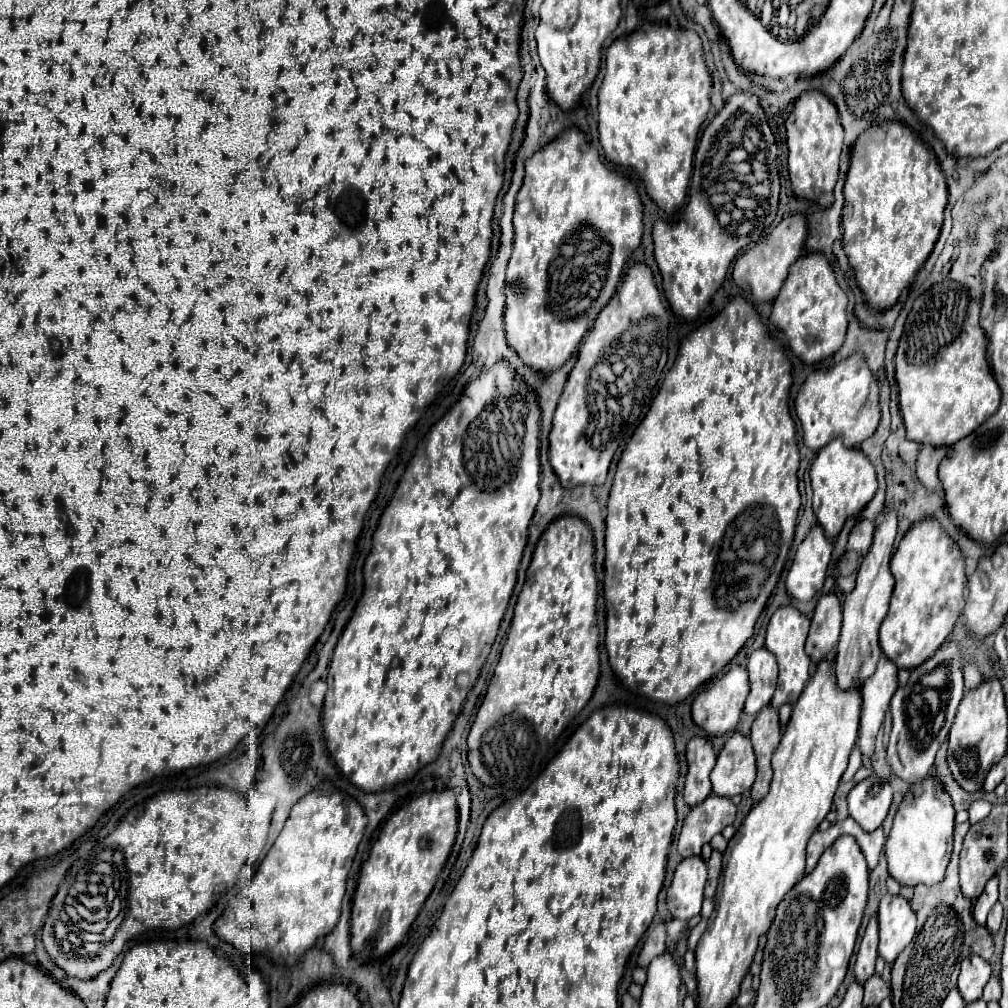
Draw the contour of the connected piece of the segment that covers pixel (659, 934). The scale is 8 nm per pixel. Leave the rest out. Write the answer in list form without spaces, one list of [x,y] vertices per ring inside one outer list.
[[[661,921],[649,931],[649,935],[647,935],[645,943],[643,943],[643,949],[641,949],[639,957],[637,957],[637,965],[647,967],[653,957],[665,953],[665,941],[667,941],[667,927],[665,927],[665,921]]]

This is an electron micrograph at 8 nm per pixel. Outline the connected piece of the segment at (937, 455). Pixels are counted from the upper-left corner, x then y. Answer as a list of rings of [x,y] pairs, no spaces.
[[[921,445],[917,457],[917,477],[929,491],[939,489],[939,463],[947,457],[947,447]]]

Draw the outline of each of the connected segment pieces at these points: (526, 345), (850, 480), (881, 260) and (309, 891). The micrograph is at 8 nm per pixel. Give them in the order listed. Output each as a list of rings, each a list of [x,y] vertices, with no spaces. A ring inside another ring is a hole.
[[[571,127],[567,131],[563,131],[563,135],[559,135],[559,139],[555,139],[555,143],[547,143],[547,147],[543,147],[543,151],[535,153],[531,159],[527,159],[527,167],[525,167],[525,181],[517,193],[517,201],[515,201],[515,213],[513,213],[513,227],[515,227],[515,241],[513,241],[513,255],[509,259],[509,267],[507,267],[507,281],[505,281],[505,295],[507,295],[507,307],[505,307],[505,331],[507,331],[507,343],[517,351],[517,355],[525,361],[525,365],[533,367],[535,371],[541,373],[551,373],[555,369],[559,369],[577,349],[577,345],[581,343],[583,335],[593,327],[595,317],[599,315],[599,311],[609,303],[609,299],[613,297],[621,275],[623,275],[623,267],[629,259],[629,255],[639,247],[641,243],[641,235],[643,235],[643,205],[637,193],[635,183],[631,183],[625,175],[609,169],[595,147],[589,145],[589,141],[585,139],[585,133],[581,133],[579,129]]]
[[[835,439],[823,447],[811,465],[811,485],[813,485],[813,511],[819,525],[825,529],[829,539],[835,539],[849,515],[859,513],[877,491],[877,473],[869,457],[861,449],[849,449]]]
[[[905,123],[869,127],[851,151],[845,177],[843,247],[873,309],[891,307],[933,251],[947,205],[945,173],[935,153]]]
[[[323,783],[323,787],[315,787],[315,791],[303,795],[303,799],[293,805],[283,831],[275,839],[259,871],[245,889],[229,899],[223,915],[215,921],[215,933],[247,955],[269,953],[275,961],[293,967],[303,951],[313,947],[321,935],[327,935],[337,925],[347,875],[365,827],[367,815],[363,807],[353,797],[335,789],[331,783]]]

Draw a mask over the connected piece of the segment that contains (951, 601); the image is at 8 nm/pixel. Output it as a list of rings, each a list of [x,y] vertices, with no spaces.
[[[923,519],[923,523],[915,523],[911,531],[899,541],[895,555],[891,559],[891,573],[895,577],[895,589],[889,605],[889,613],[879,629],[879,643],[883,653],[901,669],[913,669],[927,661],[951,635],[965,603],[967,591],[967,573],[965,573],[965,557],[959,551],[959,545],[935,523],[935,519]]]

